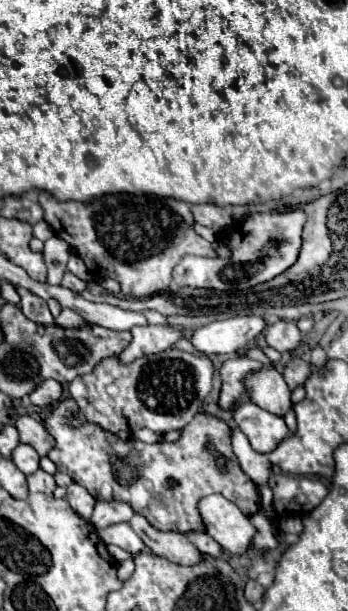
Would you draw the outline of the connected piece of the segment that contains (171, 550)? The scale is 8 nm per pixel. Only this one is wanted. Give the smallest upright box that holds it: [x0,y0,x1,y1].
[130,513,202,565]

